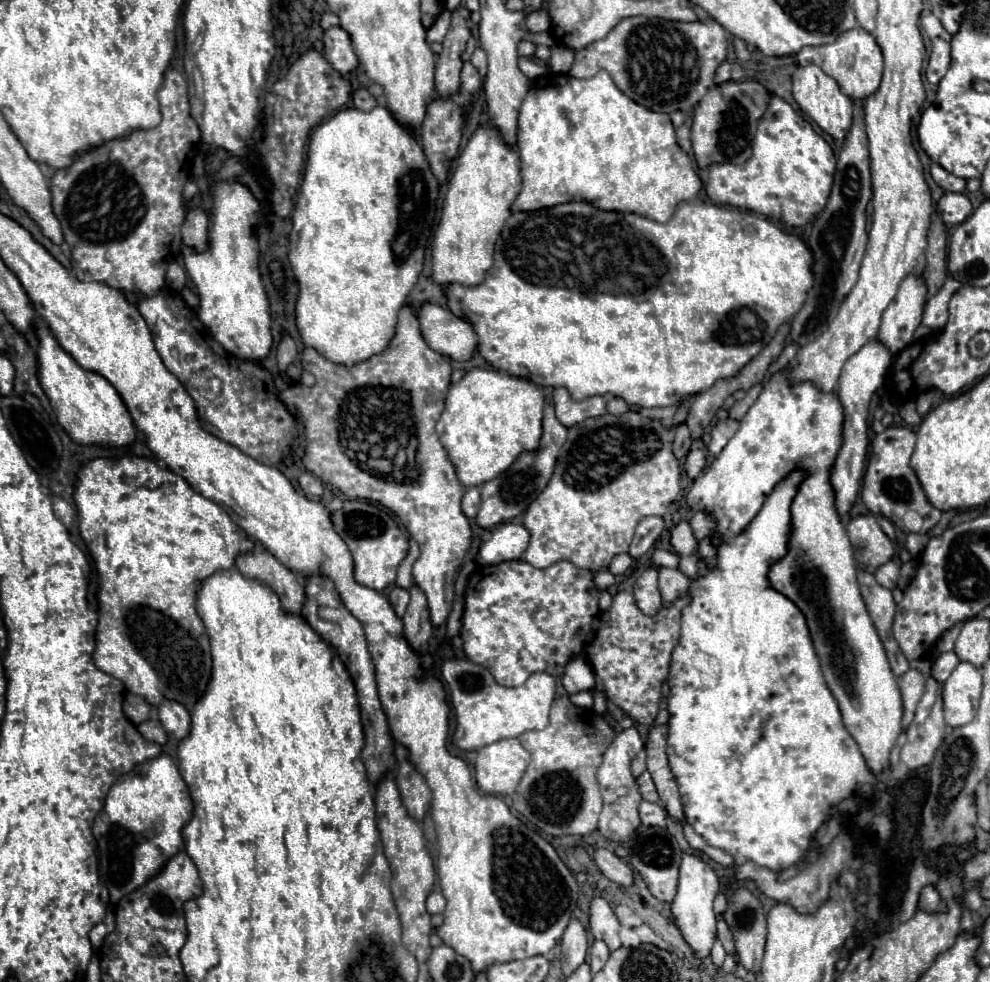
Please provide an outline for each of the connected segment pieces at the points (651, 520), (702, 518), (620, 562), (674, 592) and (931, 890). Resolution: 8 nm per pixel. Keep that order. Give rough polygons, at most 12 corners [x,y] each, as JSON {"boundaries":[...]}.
{"boundaries":[[[648,516],[638,524],[628,554],[644,556],[660,538],[664,522]],[[696,512],[690,520],[694,538],[700,542],[714,536],[716,520],[708,512]],[[618,554],[610,562],[612,574],[624,574],[632,564],[628,554]],[[658,568],[662,606],[682,598],[690,580],[676,568]],[[932,884],[920,892],[918,910],[944,912],[944,900]]]}

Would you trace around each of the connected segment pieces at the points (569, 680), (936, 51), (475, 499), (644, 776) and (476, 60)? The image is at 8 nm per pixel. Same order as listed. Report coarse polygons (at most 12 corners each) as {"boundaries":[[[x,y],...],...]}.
{"boundaries":[[[584,656],[568,662],[562,684],[568,694],[594,688]],[[932,38],[926,66],[930,84],[938,84],[950,66],[950,44]],[[468,488],[462,512],[474,518],[480,506],[480,490]],[[648,772],[636,778],[640,794],[648,802],[658,802],[654,782]],[[482,48],[474,50],[470,62],[480,76],[486,76],[486,54]]]}

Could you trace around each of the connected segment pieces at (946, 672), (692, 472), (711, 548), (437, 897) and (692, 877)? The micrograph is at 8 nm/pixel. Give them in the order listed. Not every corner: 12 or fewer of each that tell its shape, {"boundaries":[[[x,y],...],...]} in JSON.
{"boundaries":[[[944,652],[934,662],[932,676],[938,682],[952,674],[960,658]],[[690,450],[684,468],[688,478],[696,478],[706,468],[706,454]],[[710,538],[702,540],[698,546],[700,558],[714,566],[716,546]],[[434,890],[426,900],[430,914],[444,912],[446,900]],[[684,854],[670,906],[696,954],[718,940],[712,908],[720,882],[698,856]]]}

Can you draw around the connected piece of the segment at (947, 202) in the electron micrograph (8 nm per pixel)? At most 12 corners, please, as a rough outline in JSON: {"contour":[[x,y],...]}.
{"contour":[[946,192],[938,212],[948,226],[972,214],[966,194]]}

